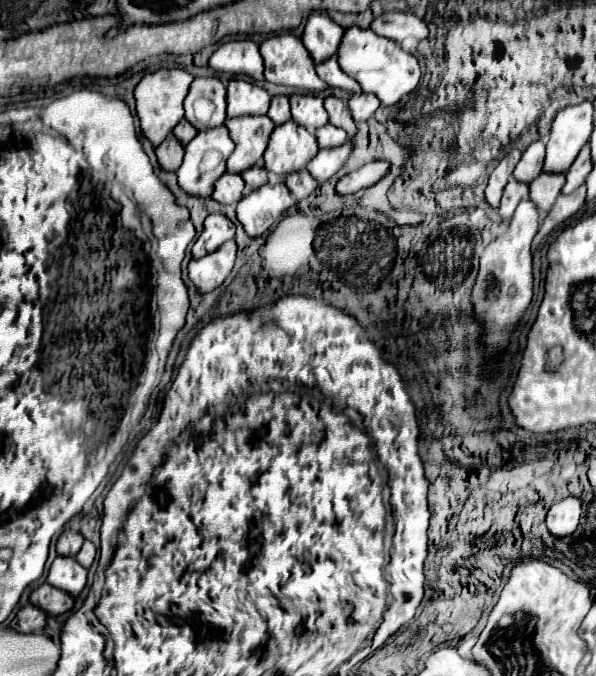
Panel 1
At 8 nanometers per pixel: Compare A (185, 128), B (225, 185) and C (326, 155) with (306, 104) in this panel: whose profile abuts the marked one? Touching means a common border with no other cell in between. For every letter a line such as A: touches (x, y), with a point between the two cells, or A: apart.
A: apart
B: apart
C: apart

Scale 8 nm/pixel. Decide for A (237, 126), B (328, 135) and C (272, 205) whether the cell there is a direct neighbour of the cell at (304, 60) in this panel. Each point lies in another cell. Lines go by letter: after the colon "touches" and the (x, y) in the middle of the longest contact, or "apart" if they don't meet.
A: apart
B: apart
C: apart

